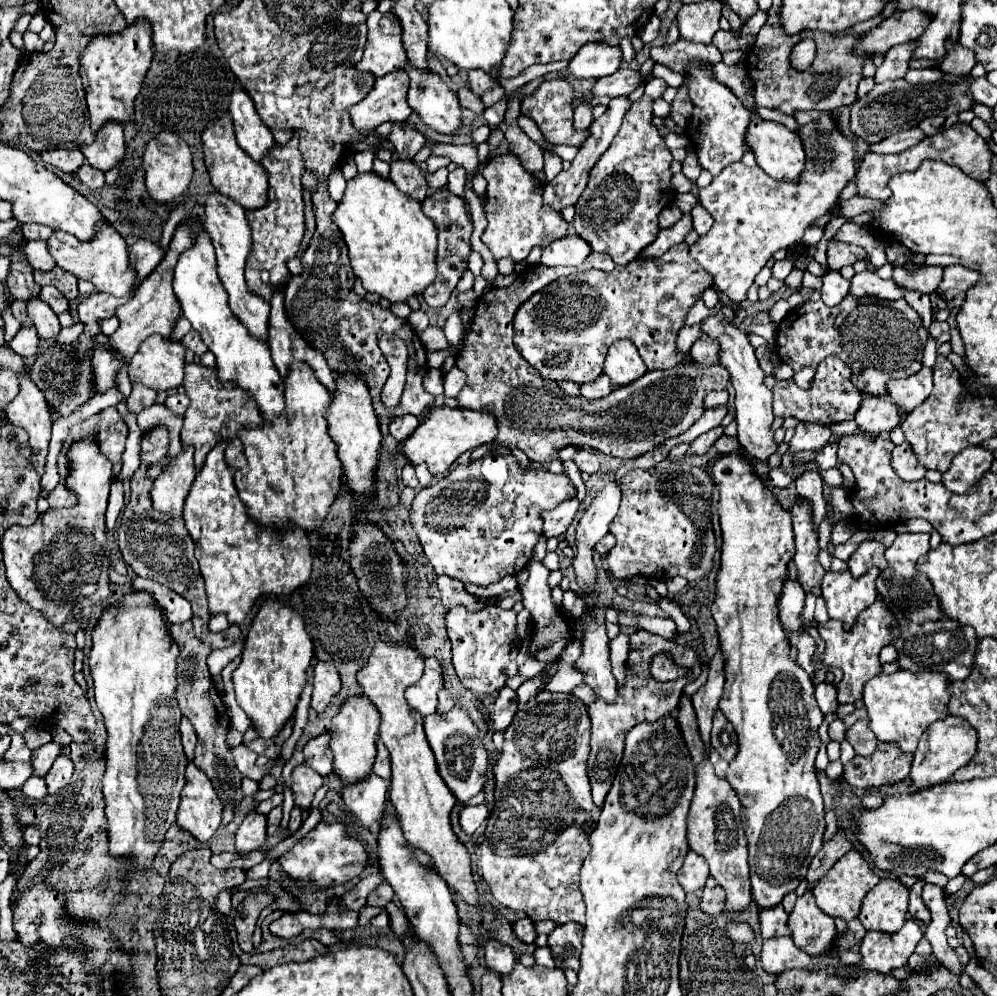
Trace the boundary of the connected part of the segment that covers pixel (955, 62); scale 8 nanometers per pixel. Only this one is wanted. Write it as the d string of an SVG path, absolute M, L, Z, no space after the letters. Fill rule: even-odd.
M946 40L946 60L940 64L940 70L946 74L954 74L958 76L967 76L976 64L974 60L974 52L970 52L968 48L963 47L958 42Z

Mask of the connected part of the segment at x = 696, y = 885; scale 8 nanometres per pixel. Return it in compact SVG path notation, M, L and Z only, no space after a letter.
M688 852L684 866L678 872L678 884L684 888L684 892L696 892L704 888L706 880L706 860L702 860L702 856L698 856L696 852Z

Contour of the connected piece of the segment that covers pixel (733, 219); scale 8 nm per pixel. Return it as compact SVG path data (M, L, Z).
M822 112L816 122L798 126L798 136L806 152L806 168L798 180L780 182L766 176L758 166L748 168L742 162L734 162L708 188L700 190L698 198L712 214L714 226L690 246L690 256L714 276L714 284L728 300L734 300L734 308L746 300L748 288L768 258L776 250L800 242L804 230L828 214L844 186L856 176L856 162L870 152L870 144L852 140L840 130L832 112Z

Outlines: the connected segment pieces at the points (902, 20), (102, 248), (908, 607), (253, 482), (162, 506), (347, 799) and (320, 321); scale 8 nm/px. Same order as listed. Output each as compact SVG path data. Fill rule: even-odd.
M918 8L896 10L878 28L874 28L862 36L862 40L858 42L856 54L858 56L866 54L866 52L882 54L882 52L888 52L892 46L918 40L922 36L922 32L928 28L928 24L930 24L930 14L926 14Z
M100 222L92 240L78 240L76 236L54 230L48 238L48 252L54 258L56 266L66 272L72 272L80 280L88 280L96 286L98 292L108 292L112 296L128 296L134 284L134 272L128 266L128 248L124 238L106 222Z
M898 534L894 544L886 550L888 568L876 578L876 590L878 596L884 600L884 604L894 612L898 624L914 622L924 624L928 620L940 620L942 608L938 602L938 596L932 590L932 582L916 570L916 560L924 556L930 550L930 534Z
M292 360L284 376L284 410L274 422L260 428L242 428L238 432L248 464L234 470L234 482L250 518L260 524L286 528L290 524L314 530L322 524L336 500L342 470L336 456L336 444L328 434L324 410L330 404L330 392L318 382L310 364Z
M184 448L154 480L154 486L150 490L154 508L170 516L180 516L194 478L194 448Z
M372 774L356 784L342 784L344 804L360 818L360 822L370 828L376 820L382 818L386 806L386 782Z
M318 182L318 186L312 192L312 202L314 202L314 214L316 214L316 230L314 236L302 254L302 272L298 276L290 276L284 288L284 304L286 304L286 314L298 334L316 350L320 350L330 368L338 374L354 374L354 376L364 376L366 384L370 388L374 412L378 418L388 416L402 416L396 414L394 410L386 408L380 400L382 386L386 384L390 376L390 366L386 358L382 356L378 348L376 334L378 332L388 332L388 334L398 334L406 344L408 344L408 372L406 372L406 386L404 386L404 414L414 414L420 416L426 410L432 408L434 396L428 394L422 386L422 376L428 370L426 364L426 348L420 342L416 334L410 330L404 332L404 318L394 316L388 308L384 310L380 304L370 304L364 298L360 298L354 292L354 272L350 268L348 260L348 248L342 238L342 232L338 226L332 222L332 212L338 206L330 194L328 186L324 182ZM410 342L416 342L416 350L410 346Z

